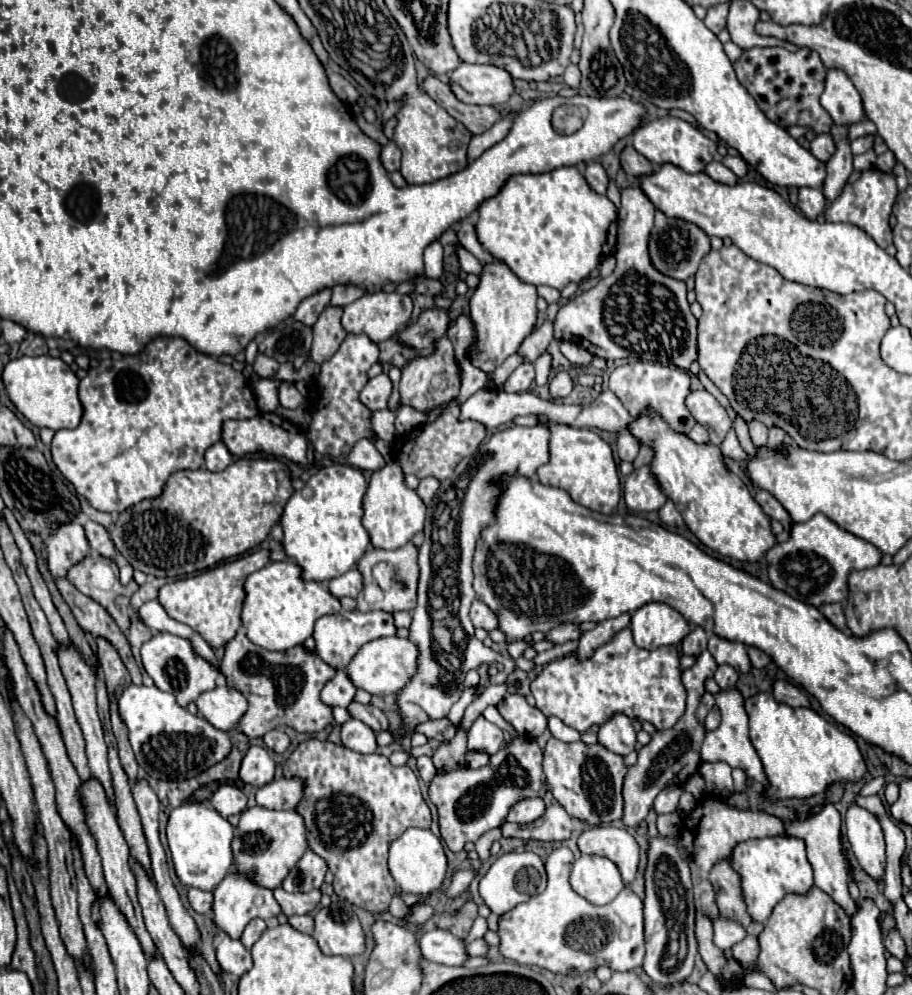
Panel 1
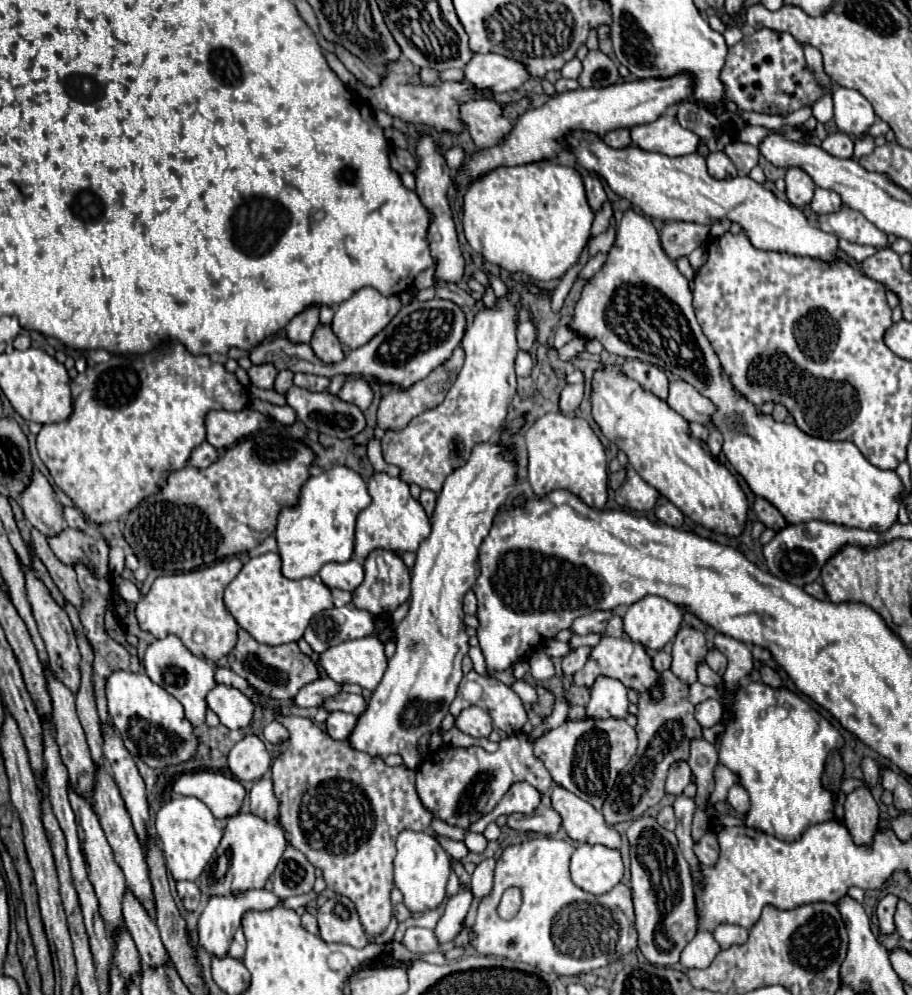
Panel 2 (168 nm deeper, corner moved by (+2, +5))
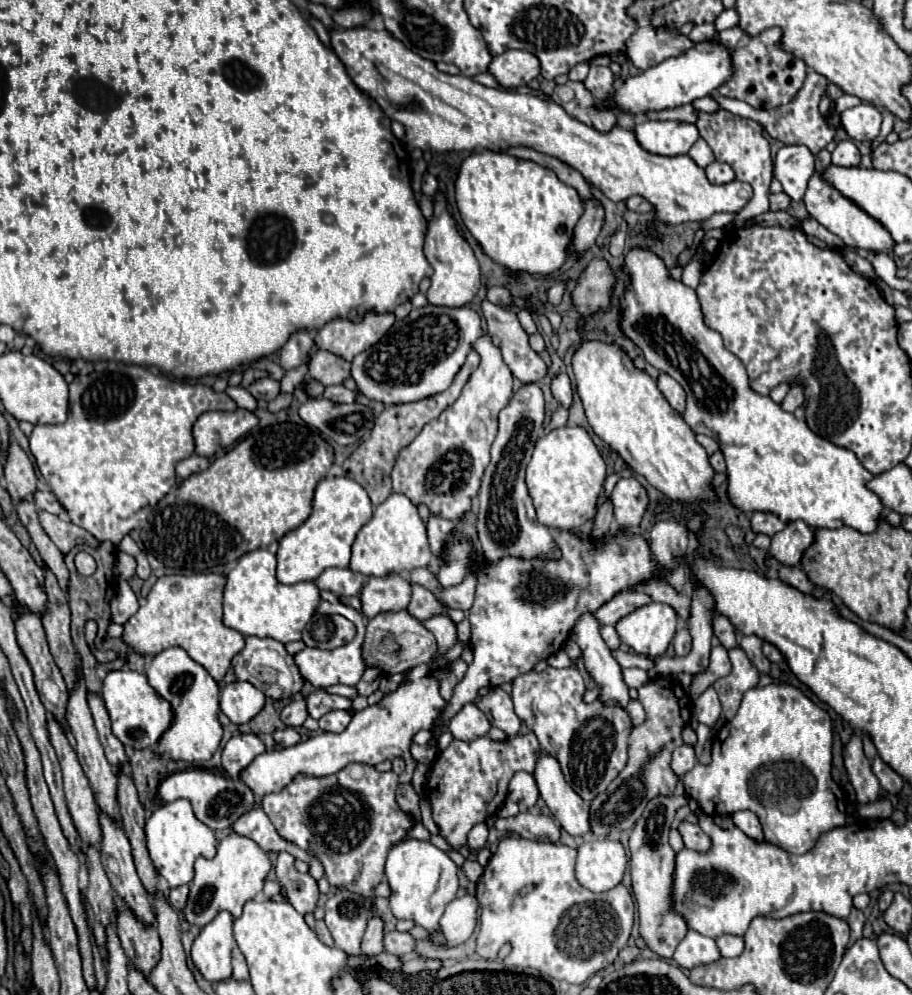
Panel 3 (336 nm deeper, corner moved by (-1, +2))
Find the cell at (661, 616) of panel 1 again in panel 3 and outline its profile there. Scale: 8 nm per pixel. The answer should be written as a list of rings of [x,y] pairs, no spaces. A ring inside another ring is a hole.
[[[651,602],[635,612],[623,616],[615,630],[619,638],[637,654],[647,658],[663,656],[673,640],[677,626],[677,612],[669,604]]]

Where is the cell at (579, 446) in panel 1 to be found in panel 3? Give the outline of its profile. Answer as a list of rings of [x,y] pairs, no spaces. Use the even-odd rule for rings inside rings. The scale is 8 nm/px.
[[[565,426],[551,430],[547,436],[537,440],[531,462],[527,464],[525,482],[537,512],[537,520],[555,530],[573,530],[593,520],[605,476],[605,462],[585,428]]]

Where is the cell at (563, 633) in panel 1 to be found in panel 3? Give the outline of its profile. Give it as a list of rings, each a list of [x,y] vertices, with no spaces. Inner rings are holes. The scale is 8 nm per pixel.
[[[617,592],[611,600],[607,600],[607,604],[603,604],[597,612],[595,612],[595,618],[599,620],[601,626],[605,624],[611,624],[615,626],[623,616],[631,614],[633,610],[645,606],[645,604],[651,604],[651,596],[647,596],[645,592]]]

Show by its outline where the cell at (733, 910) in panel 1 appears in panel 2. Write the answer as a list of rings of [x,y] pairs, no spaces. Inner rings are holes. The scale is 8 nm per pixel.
[[[708,831],[708,833],[700,839],[700,843],[694,845],[694,853],[696,853],[696,857],[700,859],[702,865],[706,865],[706,867],[716,865],[718,855],[720,855],[720,847],[718,847],[716,835],[714,835],[712,831]]]

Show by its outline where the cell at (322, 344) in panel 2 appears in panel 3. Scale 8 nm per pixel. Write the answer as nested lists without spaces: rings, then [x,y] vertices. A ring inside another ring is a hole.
[[[319,350],[309,362],[309,376],[323,386],[343,384],[343,380],[351,376],[351,364],[339,356],[333,356],[331,352]]]

